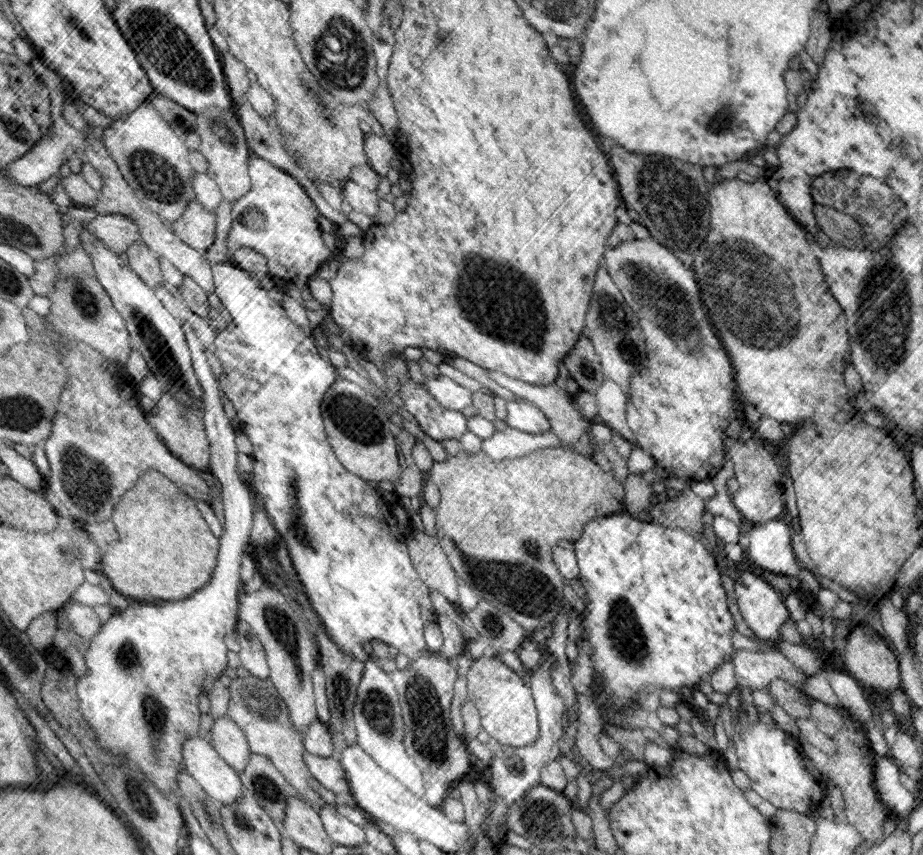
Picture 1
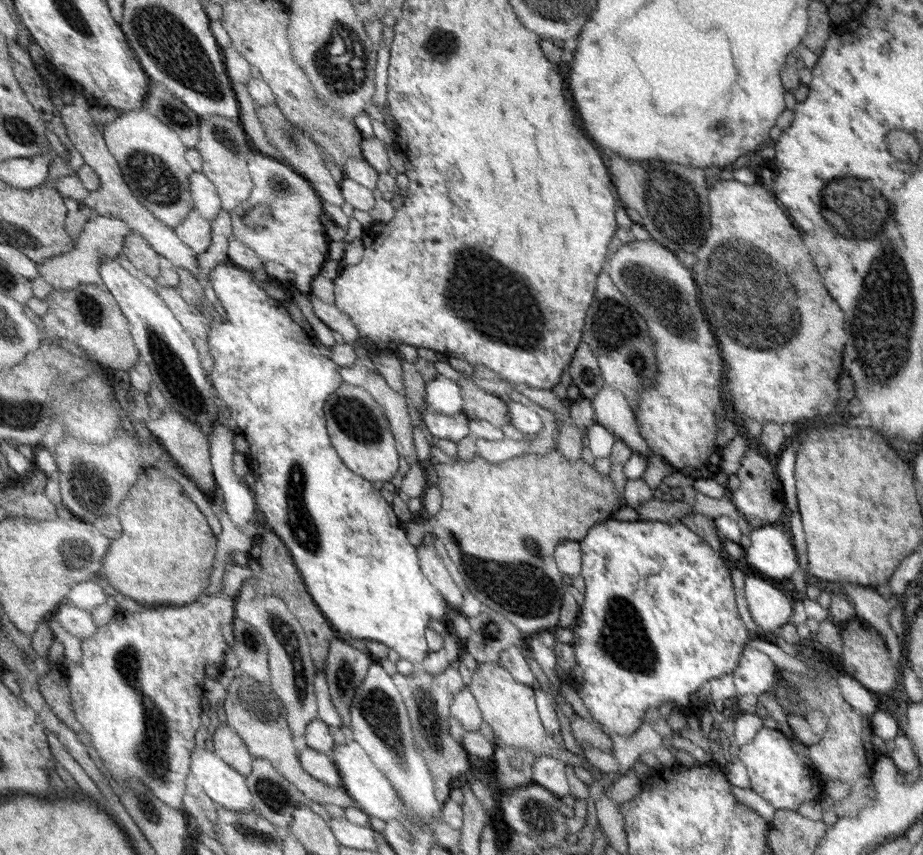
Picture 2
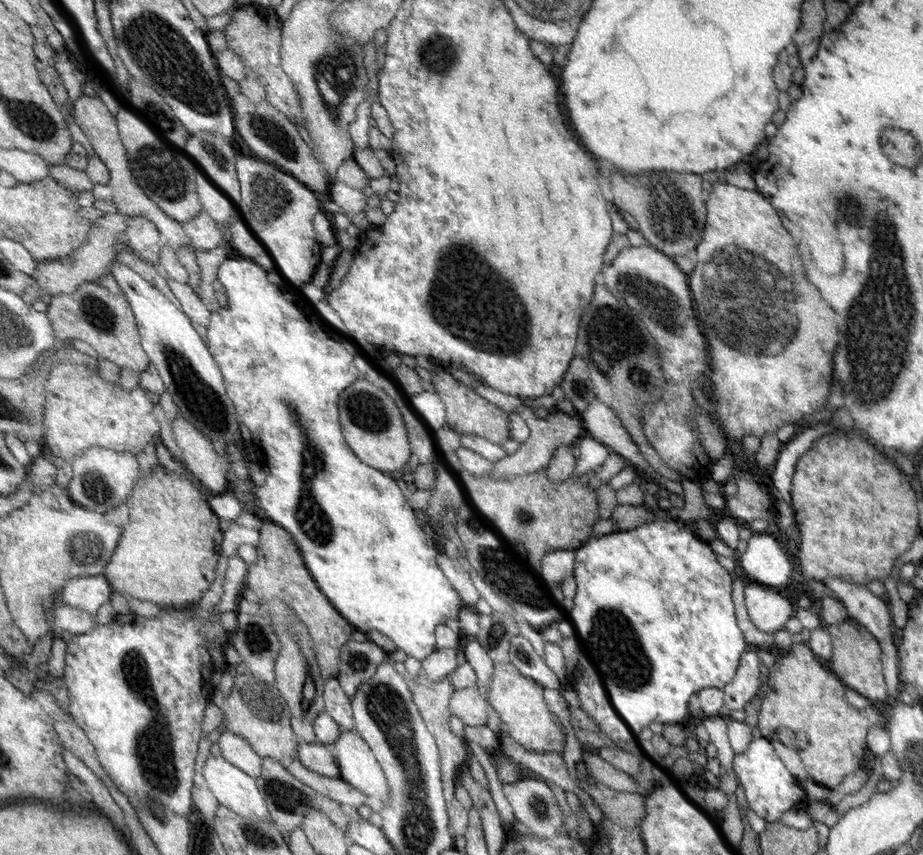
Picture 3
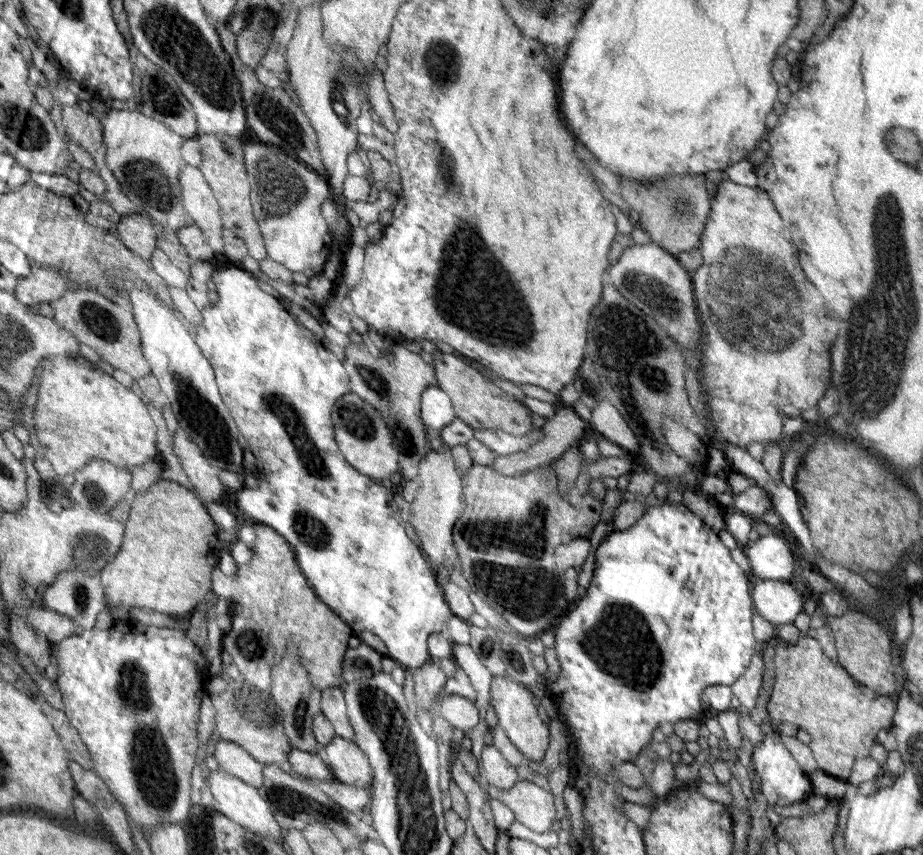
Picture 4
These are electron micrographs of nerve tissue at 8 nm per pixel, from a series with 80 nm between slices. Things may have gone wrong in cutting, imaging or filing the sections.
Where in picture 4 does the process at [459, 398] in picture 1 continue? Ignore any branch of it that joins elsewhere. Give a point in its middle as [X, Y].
[438, 407]

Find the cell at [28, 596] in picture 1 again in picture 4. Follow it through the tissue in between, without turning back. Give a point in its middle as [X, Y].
[32, 547]

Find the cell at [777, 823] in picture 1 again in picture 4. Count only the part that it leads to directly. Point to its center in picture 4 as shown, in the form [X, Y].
[811, 836]

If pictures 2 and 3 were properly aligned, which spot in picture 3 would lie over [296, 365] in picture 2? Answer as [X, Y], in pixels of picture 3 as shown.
[305, 358]

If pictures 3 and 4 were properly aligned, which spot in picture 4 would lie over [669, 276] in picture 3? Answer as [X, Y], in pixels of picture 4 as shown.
[673, 272]

